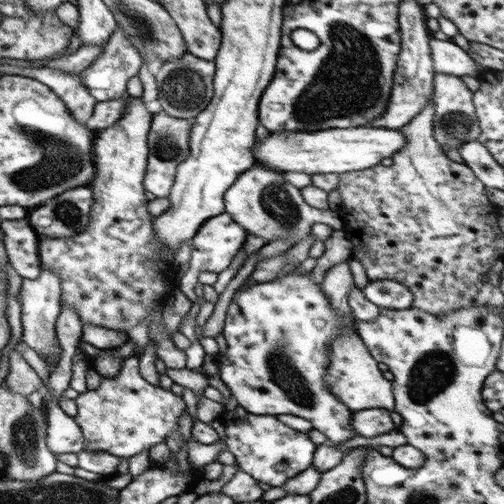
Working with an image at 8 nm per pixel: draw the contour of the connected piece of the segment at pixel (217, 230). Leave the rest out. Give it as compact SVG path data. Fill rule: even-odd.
M222 212L218 216L213 216L206 220L198 229L197 234L190 241L192 246L190 267L185 273L178 288L189 298L194 299L193 288L196 285L197 277L200 272L222 272L232 264L234 257L246 242L248 232L244 230L234 219L227 213Z

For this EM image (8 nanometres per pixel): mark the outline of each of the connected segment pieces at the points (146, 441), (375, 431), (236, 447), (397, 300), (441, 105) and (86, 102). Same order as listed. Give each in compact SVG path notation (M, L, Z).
M137 354L123 360L116 378L103 379L97 390L80 394L77 405L76 422L82 429L86 442L83 450L99 450L127 459L135 454L148 452L155 444L166 442L170 432L177 432L180 416L187 409L182 397L142 379Z
M370 408L364 411L353 411L353 413L352 429L358 436L374 438L396 429L388 409Z
M233 404L220 412L218 426L239 468L271 487L283 487L289 478L294 478L313 464L317 445L310 440L308 432L302 433L286 426L277 416L254 415Z
M370 280L361 291L376 306L389 309L404 310L410 308L414 300L414 295L410 289L396 280Z
M434 75L433 101L435 106L433 137L439 141L439 146L444 148L459 148L469 140L476 140L481 133L478 119L476 118L473 103L473 91L470 90L461 78L452 78L448 75Z
M48 66L20 67L15 72L49 86L66 105L68 112L80 124L87 125L97 100L80 82L78 72L63 72Z

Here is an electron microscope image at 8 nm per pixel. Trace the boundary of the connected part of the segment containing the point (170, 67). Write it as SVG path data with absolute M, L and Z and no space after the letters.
M187 52L180 58L165 62L158 70L155 79L160 93L157 98L168 115L192 120L210 104L214 77L215 61L204 60Z

